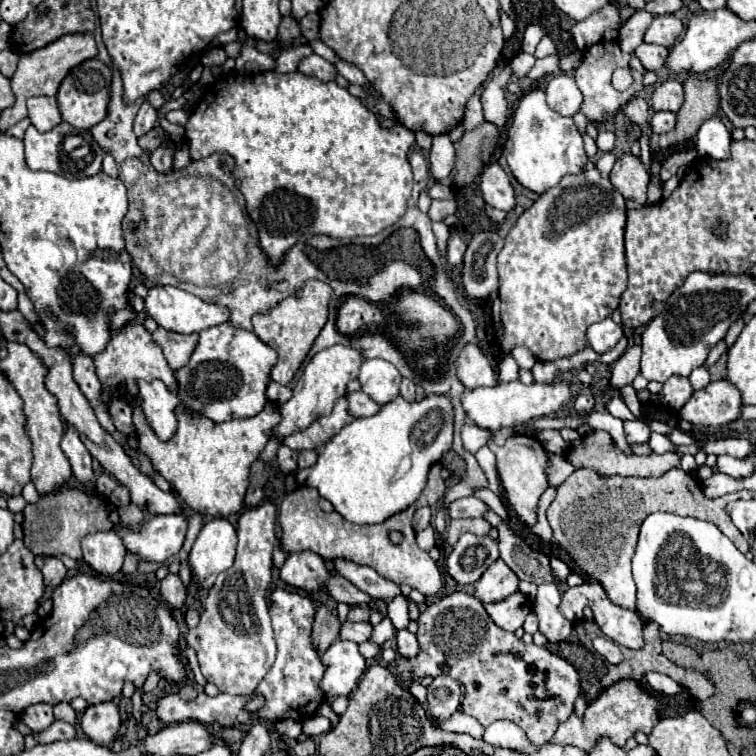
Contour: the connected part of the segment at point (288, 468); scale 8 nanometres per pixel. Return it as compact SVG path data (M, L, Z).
M280 446L278 448L278 466L284 474L290 474L296 470L296 460L298 460L298 454L292 452L288 446Z

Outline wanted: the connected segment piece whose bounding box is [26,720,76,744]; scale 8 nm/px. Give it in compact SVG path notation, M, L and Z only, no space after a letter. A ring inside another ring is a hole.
M54 720L52 726L48 726L42 732L26 730L26 734L32 734L38 744L52 744L52 742L58 742L58 740L72 740L72 738L76 738L74 726L68 724L68 722L62 722L62 720Z

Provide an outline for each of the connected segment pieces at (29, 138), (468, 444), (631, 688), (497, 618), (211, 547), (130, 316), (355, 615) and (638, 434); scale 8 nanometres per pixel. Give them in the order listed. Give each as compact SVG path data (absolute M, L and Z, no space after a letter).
M66 122L58 124L56 128L52 128L50 132L38 132L34 126L28 126L26 136L24 136L24 152L26 152L26 164L30 170L46 170L46 172L54 172L62 178L68 180L78 180L78 178L86 178L86 176L94 176L102 170L102 158L104 152L100 150L100 146L96 146L96 142L86 140L84 144L90 146L90 156L84 156L84 162L74 162L70 160L68 150L64 150L64 142L70 140L70 136L78 136L78 130L68 126Z
M466 422L464 426L462 426L462 446L468 450L468 452L476 452L478 448L482 448L484 444L486 444L486 440L490 438L490 436L494 436L494 432L490 432L490 430L480 430L478 426L472 426L472 422Z
M620 680L612 684L610 688L602 690L598 700L594 700L588 706L584 718L576 718L576 714L572 714L566 722L562 722L552 742L564 742L564 744L576 746L588 752L596 744L596 738L604 734L612 738L612 742L616 742L618 746L624 746L626 740L634 736L636 732L648 734L648 730L652 730L652 726L658 722L658 706L660 706L658 700L652 694L648 694L638 682Z
M514 592L512 596L508 596L502 602L496 604L484 604L488 616L504 630L514 632L518 628L522 628L524 618L532 612L530 600L522 594L522 592Z
M222 518L206 522L200 530L188 562L196 580L190 580L190 586L196 590L208 590L216 576L228 570L236 554L236 528Z
M126 308L126 310L116 310L116 312L110 316L110 328L112 328L112 330L118 330L118 328L122 328L124 324L128 324L130 320L134 320L134 316L136 316L136 312L130 310L130 308Z
M354 606L348 614L348 620L352 620L352 622L370 622L370 610L366 606Z
M640 420L624 422L624 434L630 444L646 444L650 440L650 428Z

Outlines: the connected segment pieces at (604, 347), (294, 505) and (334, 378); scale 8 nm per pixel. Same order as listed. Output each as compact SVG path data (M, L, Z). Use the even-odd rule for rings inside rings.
M604 318L602 322L596 322L588 328L586 338L590 342L590 348L596 350L598 354L602 354L602 352L612 350L618 344L618 340L622 338L622 334L624 332L622 332L620 324L616 324L612 318Z
M434 464L430 468L426 488L422 490L420 498L412 506L390 516L382 524L352 524L352 522L346 522L338 512L324 514L318 508L318 492L316 490L312 490L312 488L294 490L284 498L280 512L278 512L280 548L286 554L310 550L310 552L316 552L318 556L322 556L324 562L334 562L336 558L344 558L348 562L370 566L380 576L384 576L396 584L408 584L408 586L420 590L422 594L426 594L428 598L436 596L438 590L442 588L442 576L438 572L438 566L432 562L432 558L424 550L420 550L416 544L416 532L412 528L412 514L420 506L438 504L438 500L444 496L446 486L444 486L444 480L440 478L440 468L442 468L440 464ZM392 528L404 530L404 542L400 546L392 546L392 542L388 542L388 530L392 530Z
M336 344L336 346L328 348L328 350L318 352L308 362L304 374L300 376L298 384L294 386L292 398L278 408L282 420L272 430L272 438L276 438L276 440L282 442L286 436L290 436L290 434L294 434L298 430L306 430L314 420L330 414L332 408L334 408L334 402L346 394L346 384L350 380L358 378L358 370L360 370L360 364L362 362L364 362L362 354L356 352L350 346L344 346L344 344Z

